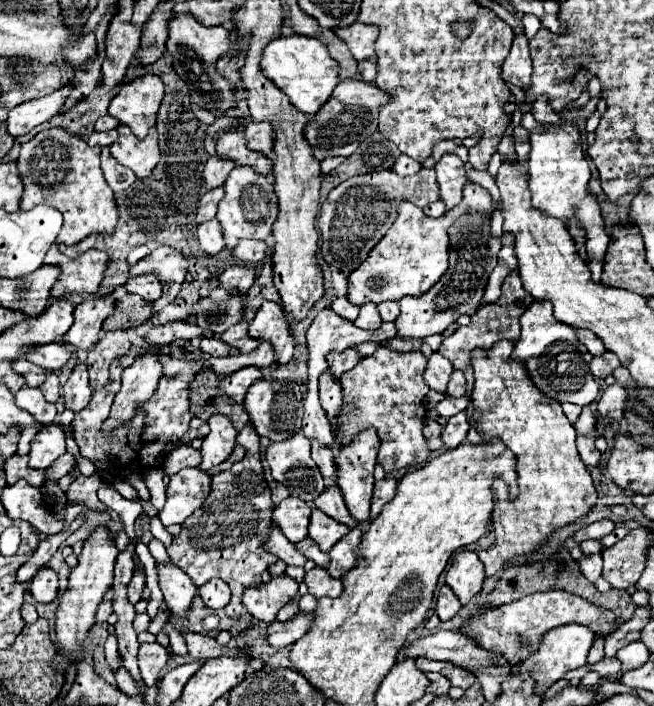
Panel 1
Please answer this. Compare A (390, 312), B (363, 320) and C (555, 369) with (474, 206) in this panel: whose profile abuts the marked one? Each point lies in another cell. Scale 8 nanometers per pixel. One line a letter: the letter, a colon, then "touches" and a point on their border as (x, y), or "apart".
A: touches (387, 300)
B: touches (368, 301)
C: apart

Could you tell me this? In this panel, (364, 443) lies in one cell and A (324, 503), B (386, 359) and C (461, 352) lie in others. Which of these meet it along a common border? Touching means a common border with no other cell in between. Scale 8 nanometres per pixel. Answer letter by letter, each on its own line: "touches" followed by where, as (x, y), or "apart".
A: touches (345, 503)
B: touches (359, 433)
C: apart

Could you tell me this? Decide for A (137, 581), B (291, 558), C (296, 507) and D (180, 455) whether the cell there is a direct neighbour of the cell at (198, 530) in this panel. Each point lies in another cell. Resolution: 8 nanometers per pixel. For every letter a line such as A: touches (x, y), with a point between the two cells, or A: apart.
A: apart
B: touches (265, 541)
C: touches (272, 514)
D: apart

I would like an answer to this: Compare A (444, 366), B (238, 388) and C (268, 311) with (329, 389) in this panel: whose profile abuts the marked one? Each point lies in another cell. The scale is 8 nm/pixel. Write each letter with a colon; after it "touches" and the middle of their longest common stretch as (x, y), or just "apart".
A: apart
B: apart
C: apart

